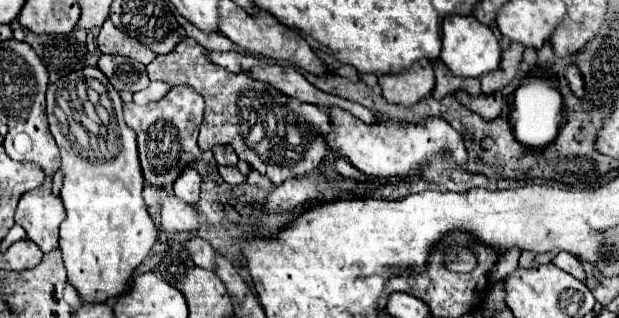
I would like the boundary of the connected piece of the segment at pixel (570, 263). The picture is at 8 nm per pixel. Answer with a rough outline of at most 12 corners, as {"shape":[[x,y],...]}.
{"shape":[[557,253],[551,261],[555,267],[585,281],[579,259],[569,253]]}

